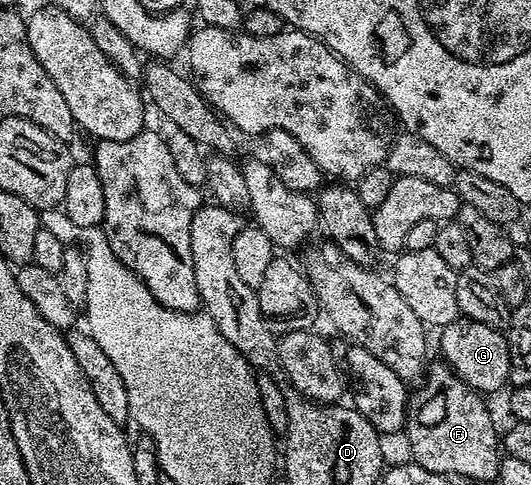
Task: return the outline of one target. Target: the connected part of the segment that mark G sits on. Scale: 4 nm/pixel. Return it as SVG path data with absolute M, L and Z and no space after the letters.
M458 318L446 328L440 329L441 352L444 363L468 388L474 392L490 394L510 383L511 358L509 357L509 338L500 328L483 326L483 322Z

